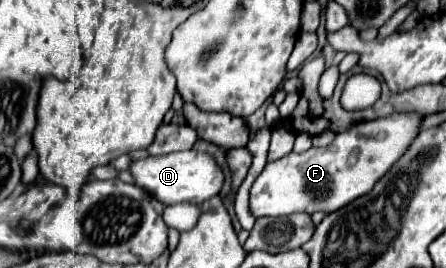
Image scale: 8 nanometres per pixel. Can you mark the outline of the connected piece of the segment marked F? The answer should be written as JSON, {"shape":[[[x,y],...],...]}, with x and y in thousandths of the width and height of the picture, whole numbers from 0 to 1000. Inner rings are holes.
{"shape":[[[879,422],[839,451],[798,459],[780,489],[753,504],[753,519],[731,549],[695,549],[677,578],[646,571],[623,601],[596,608],[592,638],[578,653],[561,705],[561,787],[570,810],[587,802],[655,802],[704,787],[744,795],[785,750],[834,713],[839,683],[852,675],[870,631],[919,556],[942,496],[946,466],[942,422]],[[794,578],[794,608],[785,586]]]}

